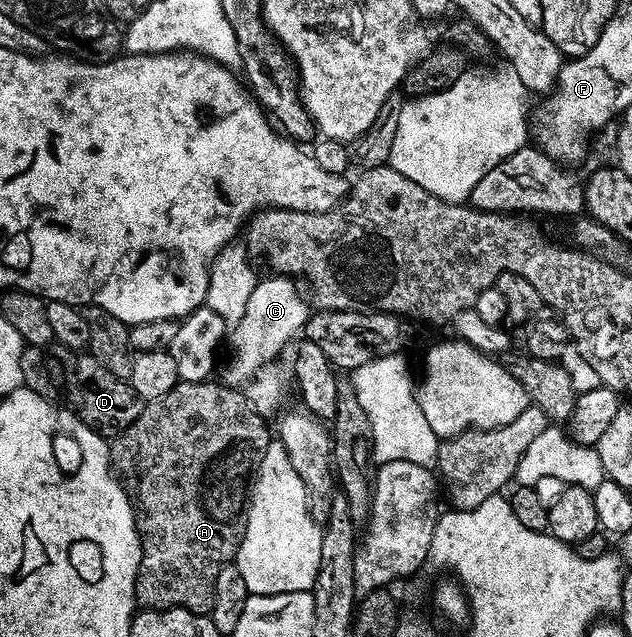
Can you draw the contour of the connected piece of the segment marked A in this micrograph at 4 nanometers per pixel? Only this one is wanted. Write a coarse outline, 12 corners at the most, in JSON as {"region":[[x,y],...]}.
{"region":[[178,382],[112,437],[136,603],[208,613],[271,428]]}

